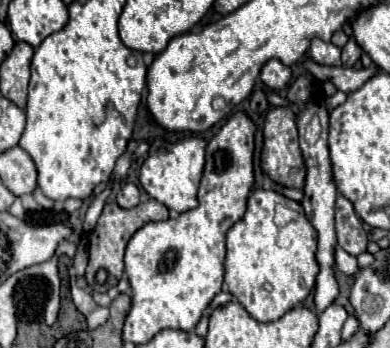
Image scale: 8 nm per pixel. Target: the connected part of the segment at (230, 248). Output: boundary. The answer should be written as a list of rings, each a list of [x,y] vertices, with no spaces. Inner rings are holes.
[[[253,190],[245,216],[227,232],[227,256],[223,266],[222,290],[231,292],[255,320],[275,322],[299,306],[317,284],[317,232],[303,216],[301,204],[287,200],[275,190]],[[277,204],[299,210],[299,218],[287,226],[275,226],[273,216]]]

